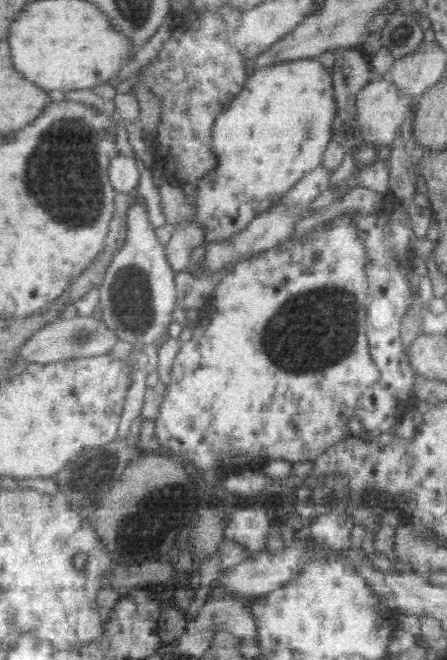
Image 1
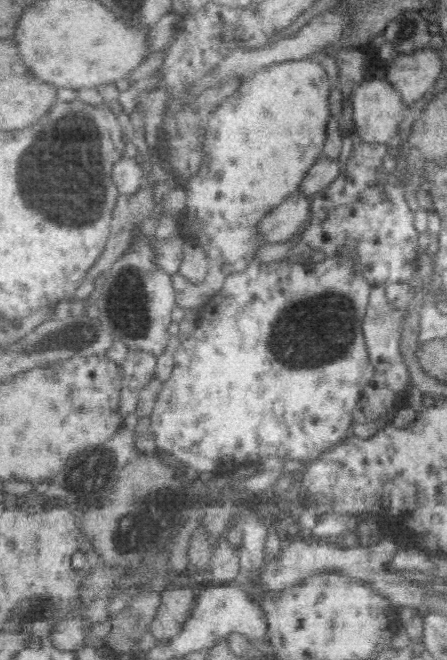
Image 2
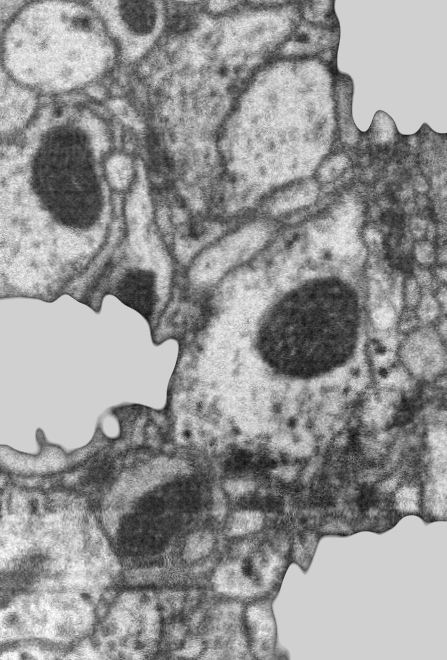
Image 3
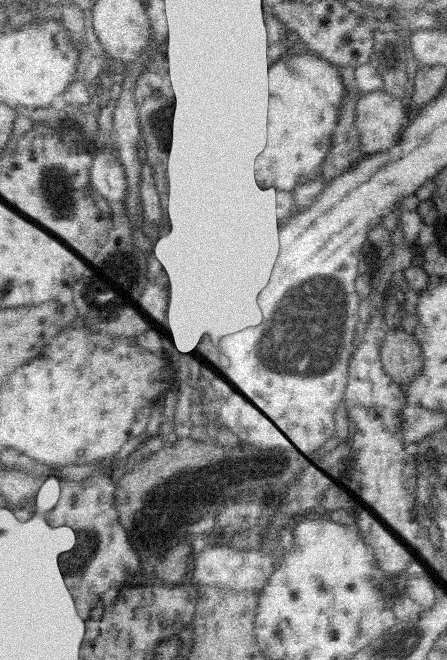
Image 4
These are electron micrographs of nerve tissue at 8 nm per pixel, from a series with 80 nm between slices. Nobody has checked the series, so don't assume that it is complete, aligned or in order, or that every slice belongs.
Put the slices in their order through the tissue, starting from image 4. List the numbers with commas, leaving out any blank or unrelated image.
4, 3, 1, 2

